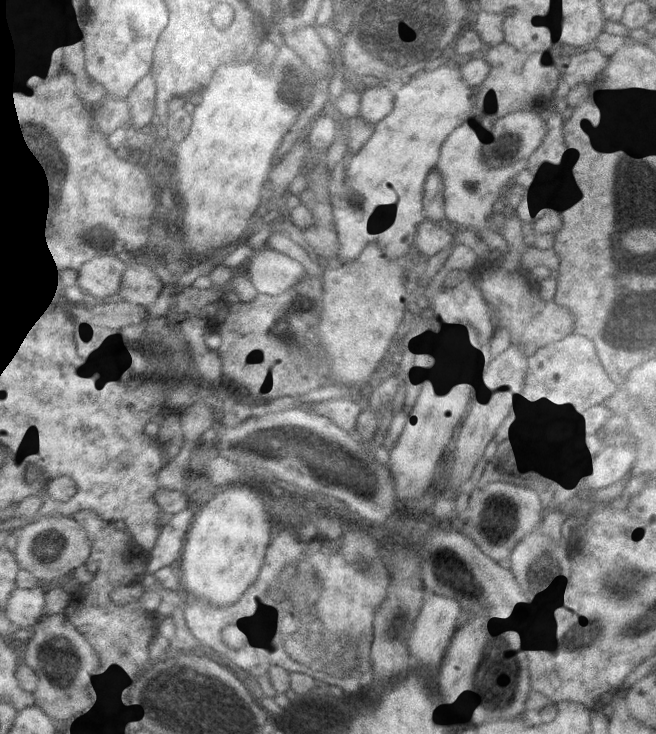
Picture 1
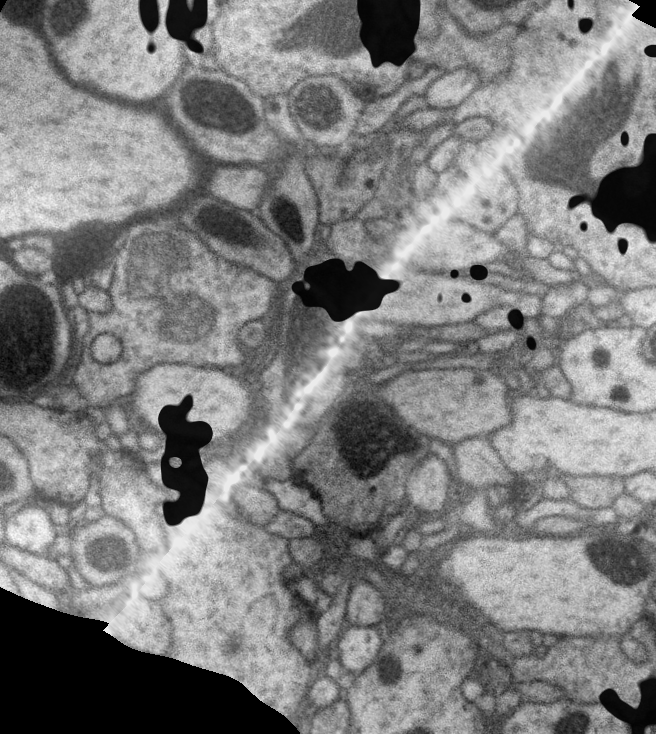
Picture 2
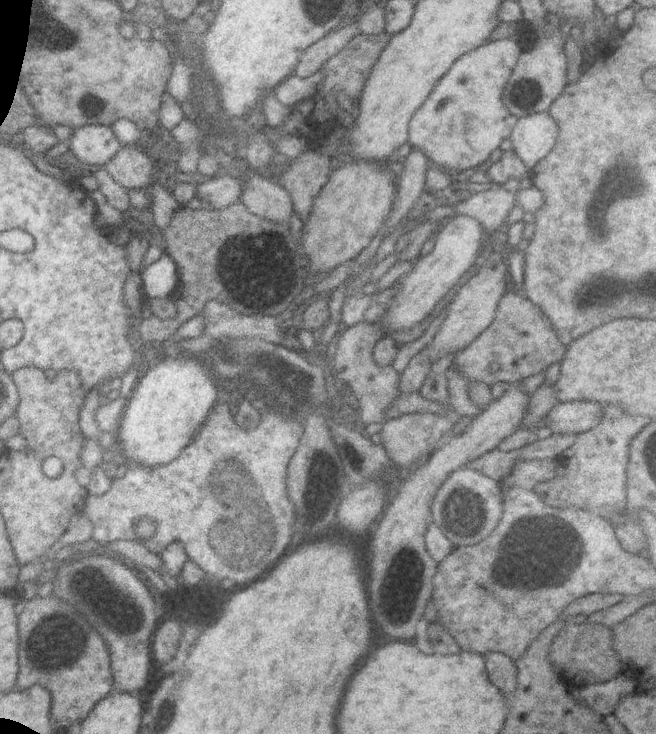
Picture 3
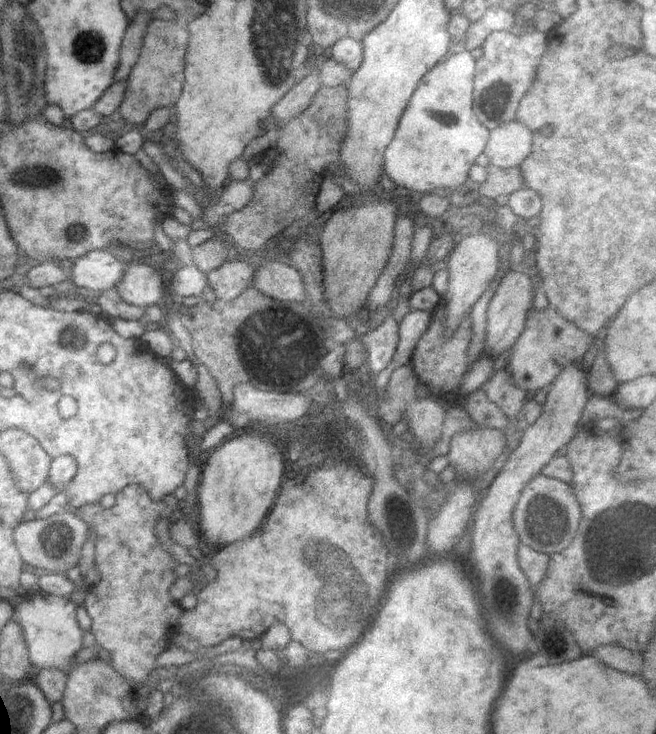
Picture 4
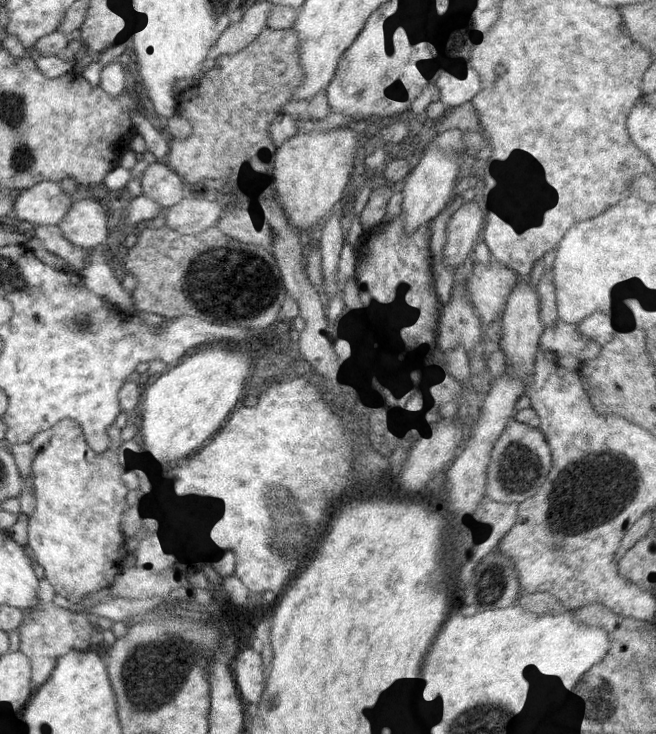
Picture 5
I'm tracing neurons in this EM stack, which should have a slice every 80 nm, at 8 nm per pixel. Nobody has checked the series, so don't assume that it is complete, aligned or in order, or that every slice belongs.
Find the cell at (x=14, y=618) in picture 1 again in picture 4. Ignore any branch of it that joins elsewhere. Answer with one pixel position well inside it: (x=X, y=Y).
(x=52, y=634)

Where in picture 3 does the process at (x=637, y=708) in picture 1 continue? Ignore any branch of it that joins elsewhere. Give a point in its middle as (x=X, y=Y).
(x=582, y=655)

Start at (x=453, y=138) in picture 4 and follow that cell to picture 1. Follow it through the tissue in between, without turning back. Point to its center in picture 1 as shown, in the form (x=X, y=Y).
(x=470, y=187)

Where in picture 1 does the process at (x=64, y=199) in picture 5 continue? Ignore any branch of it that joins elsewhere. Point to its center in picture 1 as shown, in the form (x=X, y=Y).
(x=102, y=277)

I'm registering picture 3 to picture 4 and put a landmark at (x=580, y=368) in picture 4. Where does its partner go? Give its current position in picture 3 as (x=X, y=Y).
(x=541, y=374)

